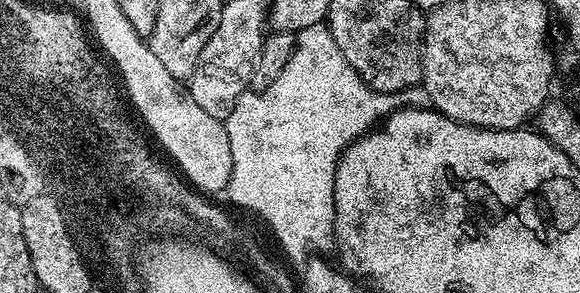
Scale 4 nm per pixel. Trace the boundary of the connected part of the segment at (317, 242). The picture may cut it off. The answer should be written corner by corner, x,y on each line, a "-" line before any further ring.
323,22
313,24
309,28
298,31
295,51
293,56
289,56
289,64
285,64
285,68
277,76
277,80
273,80
273,84
269,84
263,90
255,90
240,96
237,104
233,104
233,108
228,112
225,125
227,135
229,136
229,148
233,152
233,172
231,179
227,185
226,197
231,197
231,202
235,206
240,206
243,210
252,210
259,218
267,221
269,229
275,233
275,238
279,241
279,246
291,258
306,259
312,252
327,252
327,250
336,245
335,241
335,200
333,198
333,186
335,184
335,173
337,172
337,164
339,158
343,155
351,143
363,137
368,130
374,130
376,125
383,121
392,110
403,108
423,108
428,105
427,91
422,88
414,90
402,90
400,94
386,94
385,92
377,92
369,84
365,84
365,80
361,80
361,76
353,68
353,64
349,64
349,60
345,60
345,56
341,52
341,48
337,48
337,40
333,40
331,30

